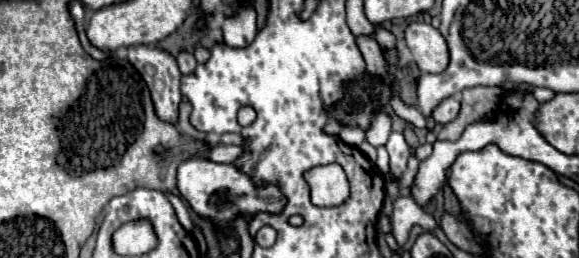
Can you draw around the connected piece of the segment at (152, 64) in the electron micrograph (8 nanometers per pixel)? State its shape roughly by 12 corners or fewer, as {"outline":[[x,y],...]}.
{"outline":[[129,46],[157,116],[177,122],[177,60],[157,46]]}

